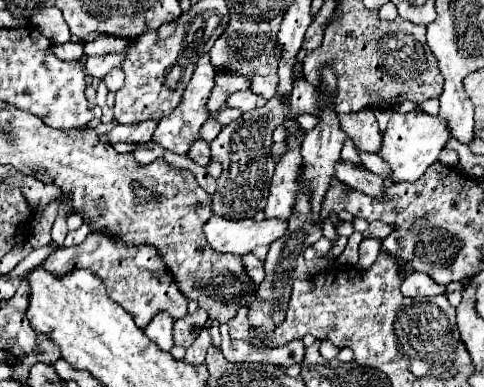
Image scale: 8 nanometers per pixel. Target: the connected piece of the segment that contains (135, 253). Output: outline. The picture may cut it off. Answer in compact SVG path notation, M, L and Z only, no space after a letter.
M106 230L90 232L86 240L78 246L58 248L42 262L42 266L58 276L68 274L72 268L86 268L94 272L108 286L106 290L110 298L120 304L128 314L132 314L140 328L146 328L148 322L162 310L170 312L174 320L186 316L188 312L188 298L180 294L180 288L176 286L176 280L172 278L170 270L164 266L160 252L148 244L128 246L122 238L112 236Z

